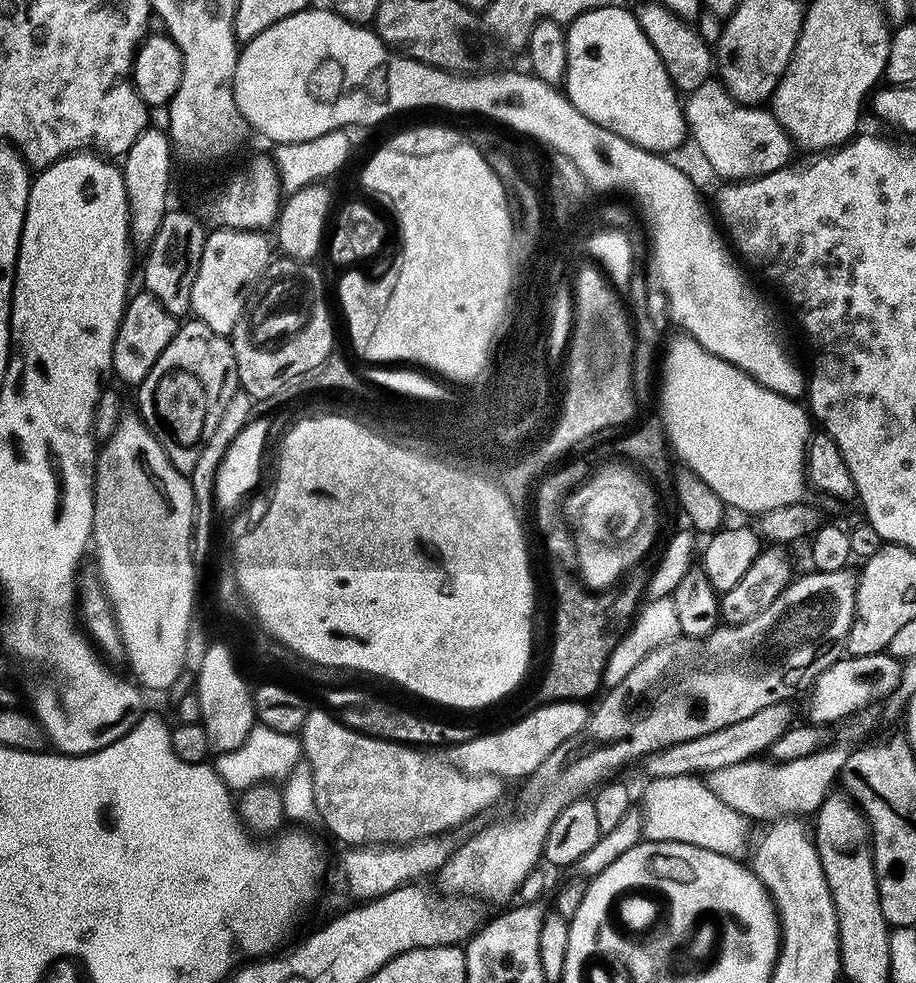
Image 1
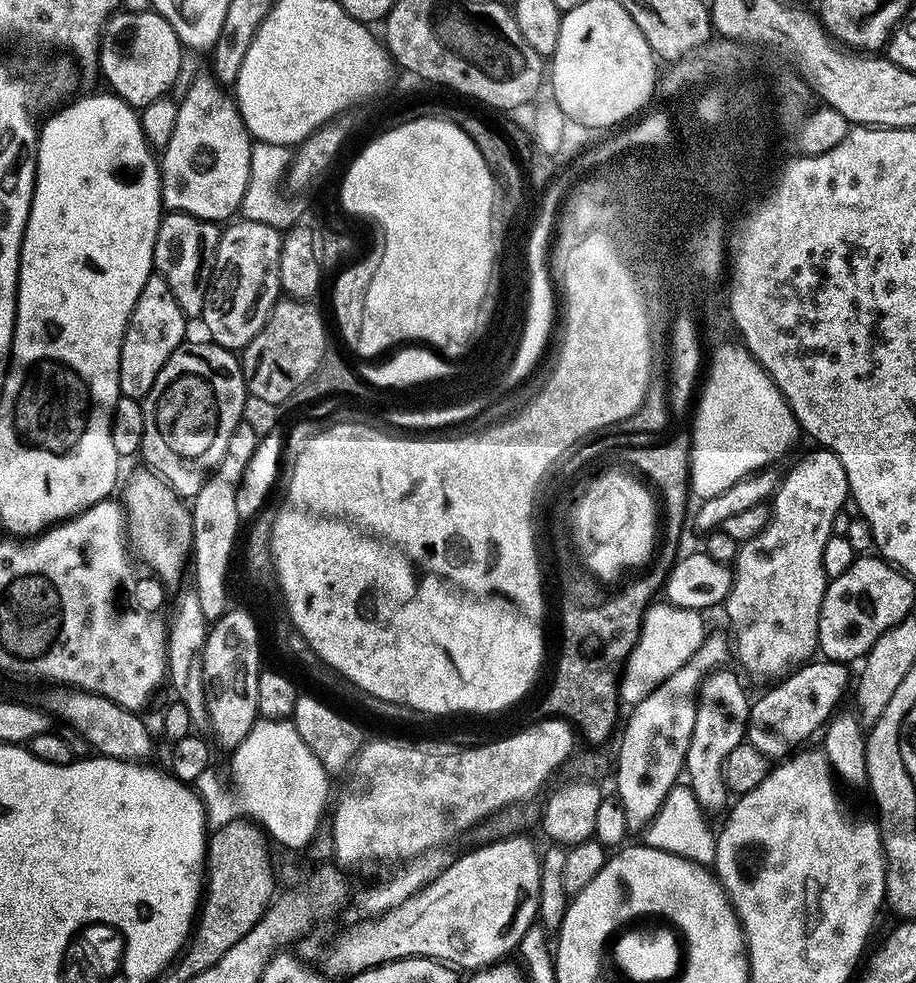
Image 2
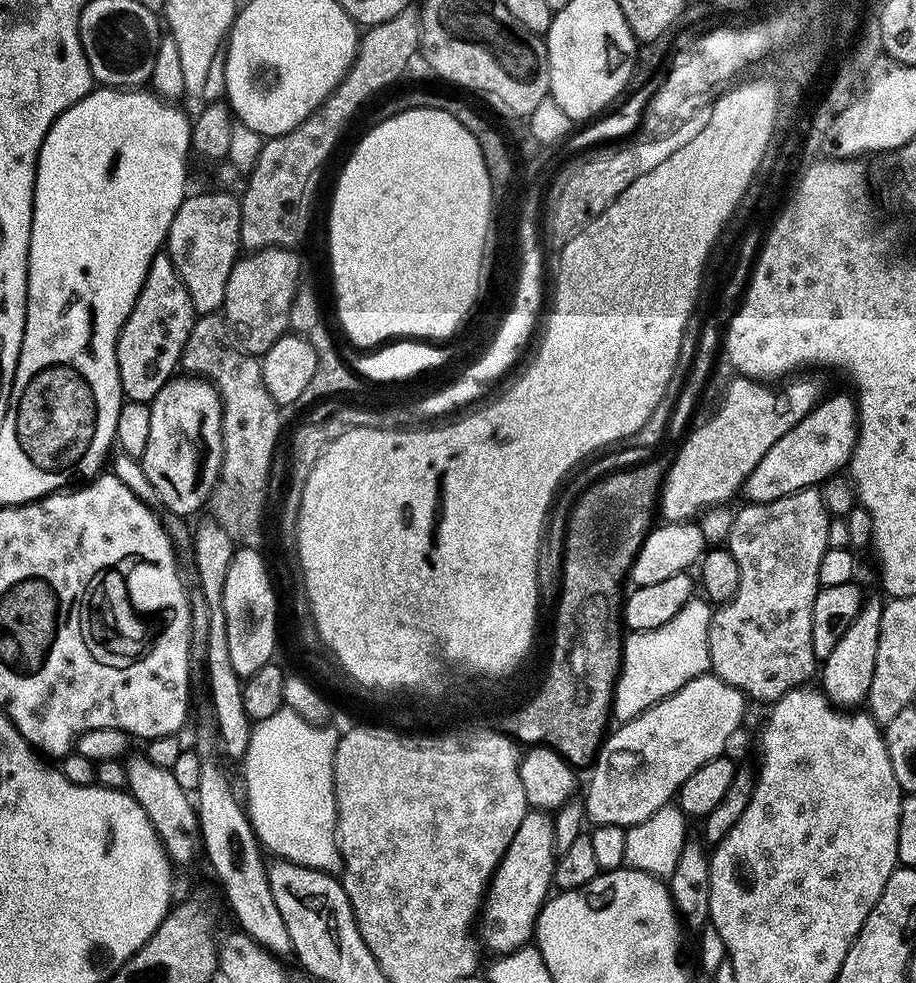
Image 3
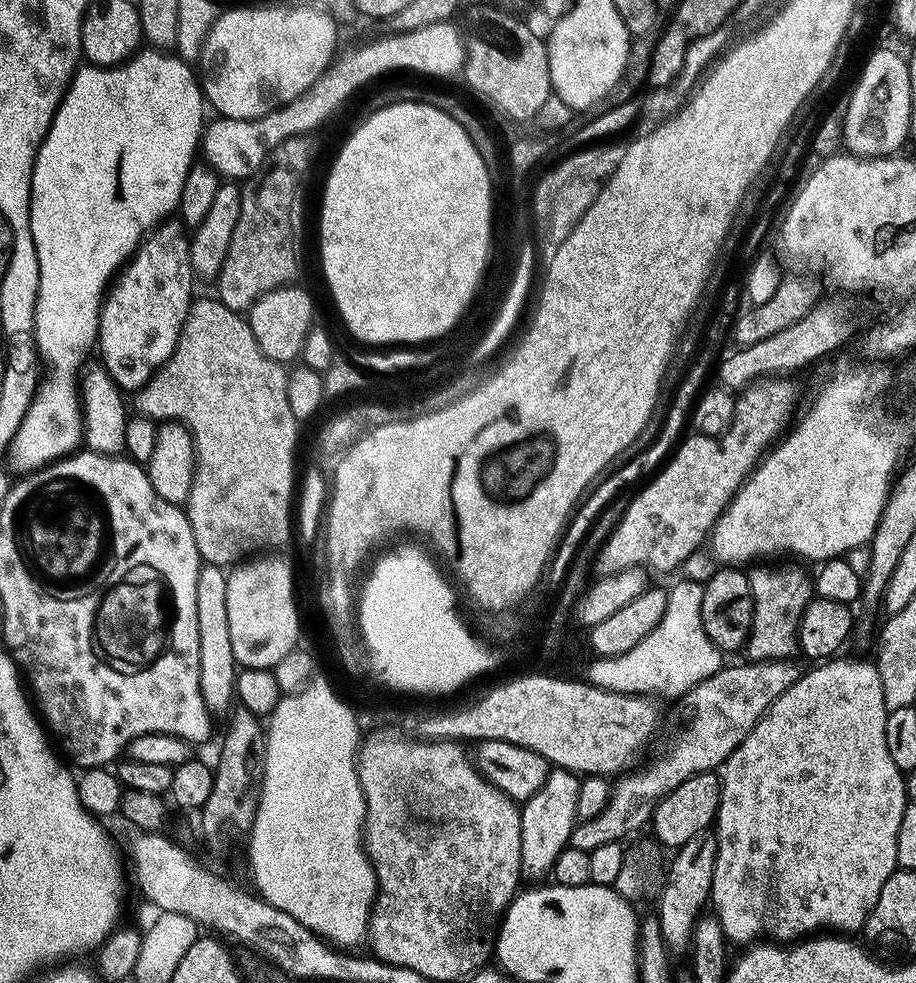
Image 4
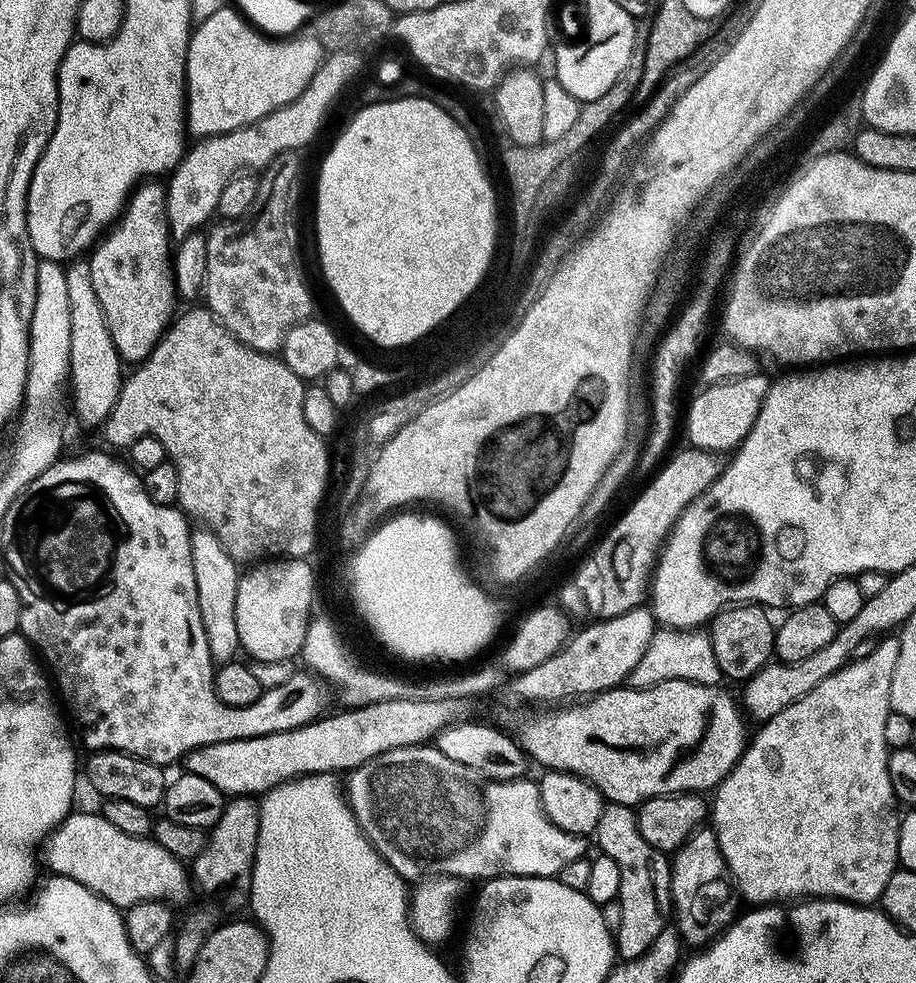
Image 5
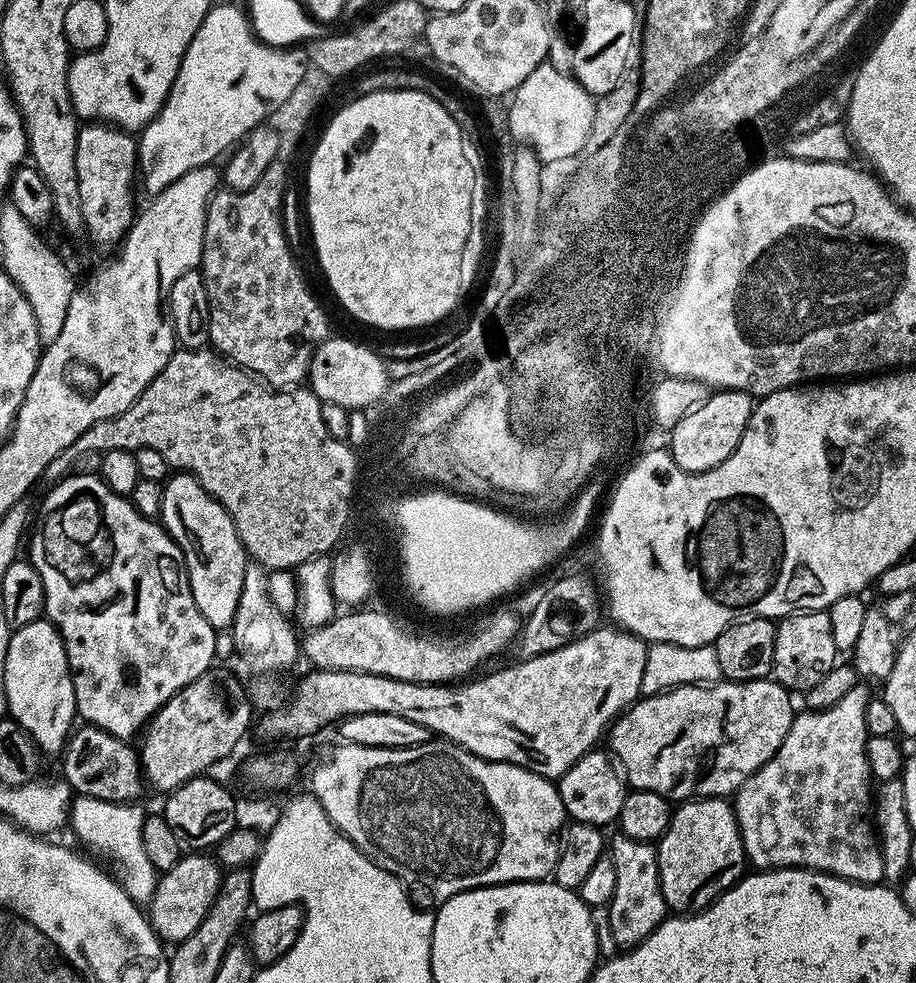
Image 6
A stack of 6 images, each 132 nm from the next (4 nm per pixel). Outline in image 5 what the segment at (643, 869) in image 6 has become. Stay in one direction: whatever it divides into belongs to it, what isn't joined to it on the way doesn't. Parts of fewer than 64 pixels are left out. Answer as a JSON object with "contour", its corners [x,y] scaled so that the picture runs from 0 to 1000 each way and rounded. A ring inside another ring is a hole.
{"contour":[[[660,817],[653,832],[648,859],[650,855],[658,870],[675,877],[675,889],[679,889],[675,913],[677,941],[671,941],[670,959],[677,977],[691,977],[710,966],[714,954],[718,954],[730,939],[734,928],[734,880],[726,868],[701,852],[694,826],[683,818]]]}

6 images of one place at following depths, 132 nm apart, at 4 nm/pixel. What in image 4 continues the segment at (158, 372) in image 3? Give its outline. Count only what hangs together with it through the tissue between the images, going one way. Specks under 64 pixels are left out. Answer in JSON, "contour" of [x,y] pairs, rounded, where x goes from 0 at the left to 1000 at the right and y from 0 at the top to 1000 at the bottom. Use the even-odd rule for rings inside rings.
{"contour":[[[184,222],[170,229],[144,258],[143,264],[131,274],[123,284],[109,310],[109,337],[107,355],[111,373],[122,383],[123,389],[132,397],[152,397],[160,387],[178,372],[190,360],[190,352],[197,343],[203,319],[212,304],[210,285],[212,278],[205,257],[206,237],[201,237],[192,222]]]}

